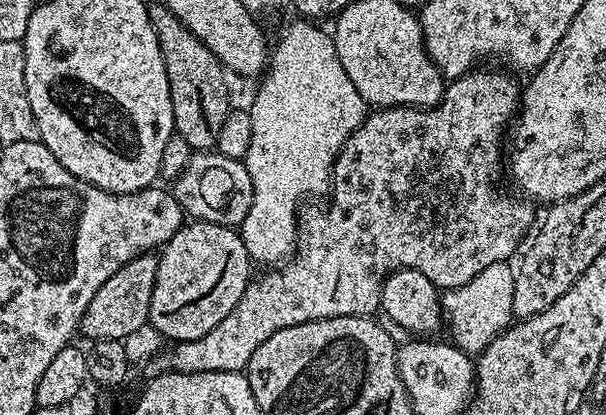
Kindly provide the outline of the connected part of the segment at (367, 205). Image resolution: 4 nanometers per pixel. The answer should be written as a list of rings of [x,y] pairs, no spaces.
[[[482,70],[468,71],[460,79],[450,80],[444,86],[443,100],[436,107],[430,109],[385,107],[372,110],[364,118],[363,124],[345,141],[345,145],[340,149],[339,154],[335,156],[333,178],[329,188],[331,204],[328,205],[327,211],[318,211],[315,207],[309,208],[308,211],[307,208],[300,210],[297,216],[297,246],[293,252],[293,258],[284,262],[278,269],[268,270],[271,272],[268,275],[261,276],[260,279],[259,276],[252,278],[241,297],[241,301],[237,301],[233,310],[216,327],[209,329],[209,333],[205,333],[205,337],[197,337],[193,341],[185,341],[184,343],[176,342],[153,356],[145,364],[145,370],[148,371],[146,374],[154,377],[164,375],[166,371],[184,371],[185,373],[201,373],[202,371],[242,372],[246,368],[249,357],[253,357],[253,353],[257,353],[257,348],[264,341],[269,341],[269,337],[273,337],[273,333],[277,333],[277,329],[289,329],[289,325],[301,325],[305,321],[313,321],[314,319],[345,317],[346,315],[370,316],[375,311],[378,312],[381,307],[379,298],[383,292],[383,280],[392,271],[398,271],[400,267],[417,269],[421,273],[425,273],[425,277],[429,277],[429,281],[440,289],[454,289],[473,281],[473,277],[477,277],[477,273],[481,273],[481,269],[489,269],[489,265],[508,262],[512,258],[510,255],[515,250],[517,250],[516,252],[520,250],[521,244],[528,238],[529,232],[536,222],[535,211],[530,207],[532,204],[526,198],[520,197],[518,194],[515,194],[516,196],[506,195],[505,192],[499,191],[498,185],[495,184],[499,179],[499,162],[502,159],[504,162],[505,159],[503,130],[506,127],[508,130],[509,124],[520,106],[521,87],[520,84],[515,84],[509,76],[502,75],[499,71]]]

